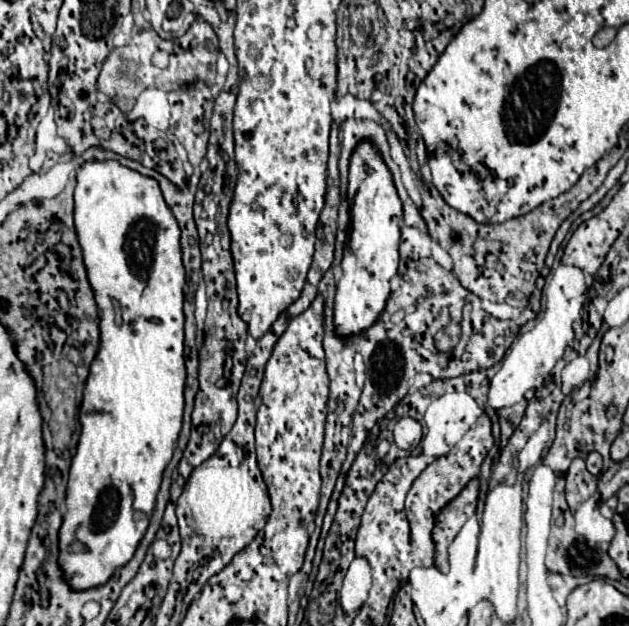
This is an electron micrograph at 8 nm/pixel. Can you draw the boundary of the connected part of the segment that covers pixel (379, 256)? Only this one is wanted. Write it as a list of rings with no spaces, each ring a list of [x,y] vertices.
[[[362,141],[350,159],[348,195],[352,197],[348,241],[342,259],[342,277],[336,285],[334,299],[334,333],[336,337],[354,337],[370,329],[384,313],[390,297],[390,279],[398,271],[398,245],[400,245],[400,219],[402,203],[392,183],[392,175],[384,165],[378,151]]]

